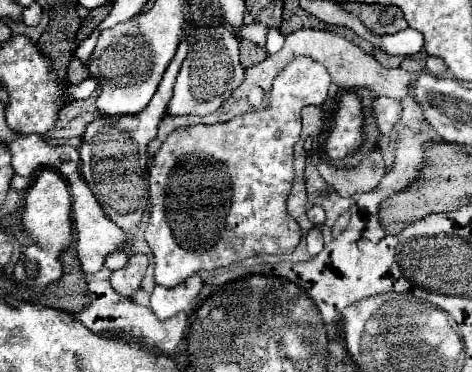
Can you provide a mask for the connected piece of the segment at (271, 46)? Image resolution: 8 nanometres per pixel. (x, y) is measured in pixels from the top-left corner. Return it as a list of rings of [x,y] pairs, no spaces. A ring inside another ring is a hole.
[[[269,29],[269,35],[267,35],[267,53],[277,53],[285,43],[285,35],[279,31],[279,29]]]

